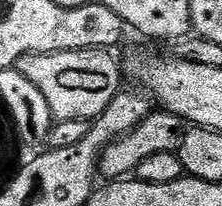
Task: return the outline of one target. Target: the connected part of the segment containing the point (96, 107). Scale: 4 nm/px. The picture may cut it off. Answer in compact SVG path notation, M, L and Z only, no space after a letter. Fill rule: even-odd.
M73 50L72 52L52 52L51 54L25 54L24 57L16 64L16 68L24 76L28 76L28 80L32 80L32 84L36 84L36 88L40 88L40 92L44 95L44 100L48 100L48 108L52 112L52 116L57 121L64 120L80 120L81 122L90 122L100 116L100 112L104 112L104 108L108 108L108 104L112 104L112 100L120 93L120 85L122 74L118 71L118 62L113 58L113 53L104 50Z

